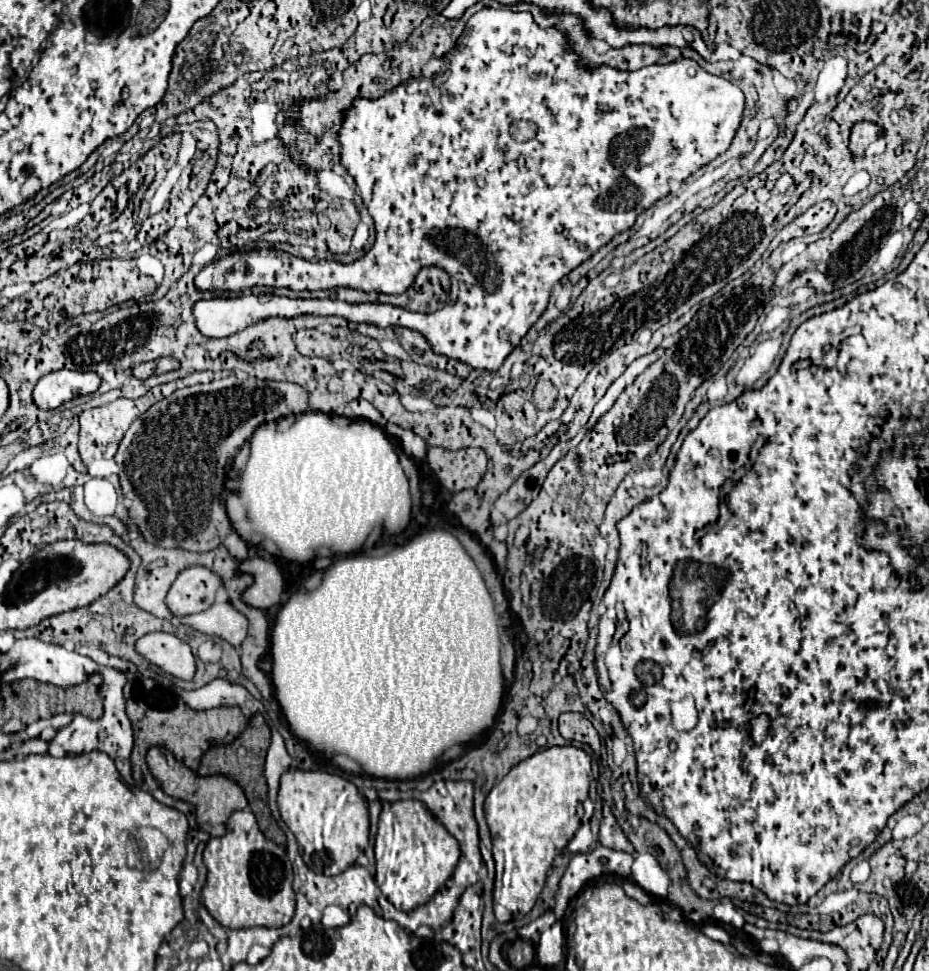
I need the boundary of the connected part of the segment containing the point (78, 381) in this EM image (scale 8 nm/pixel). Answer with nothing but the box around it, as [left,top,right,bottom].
[34,370,102,410]

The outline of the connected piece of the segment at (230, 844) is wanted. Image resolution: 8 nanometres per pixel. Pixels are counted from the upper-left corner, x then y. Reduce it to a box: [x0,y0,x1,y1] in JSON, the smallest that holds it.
[201,810,296,928]

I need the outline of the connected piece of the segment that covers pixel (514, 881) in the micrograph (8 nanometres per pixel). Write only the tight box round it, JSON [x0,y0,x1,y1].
[484,746,590,922]

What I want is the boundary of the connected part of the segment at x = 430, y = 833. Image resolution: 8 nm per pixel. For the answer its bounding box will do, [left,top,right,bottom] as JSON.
[376,800,460,912]

